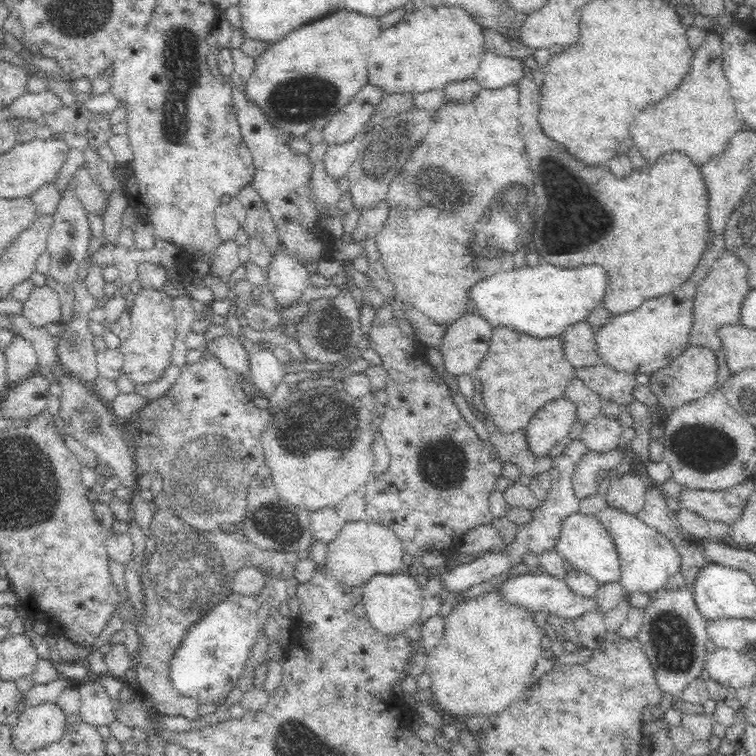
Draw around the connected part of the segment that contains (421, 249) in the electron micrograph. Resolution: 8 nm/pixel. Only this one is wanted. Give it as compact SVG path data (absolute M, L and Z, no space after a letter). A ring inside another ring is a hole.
M506 85L495 89L484 89L479 96L466 103L450 103L446 107L442 106L440 110L444 110L444 120L438 120L438 124L434 124L430 128L430 134L422 140L420 148L412 152L410 160L405 164L402 172L390 184L386 199L390 201L392 210L390 216L384 223L384 228L375 236L378 251L380 252L380 262L385 266L387 272L386 277L393 283L395 287L396 299L399 300L399 306L403 305L408 311L423 312L434 324L438 324L446 330L454 321L463 314L468 313L470 304L474 304L472 298L472 288L486 280L488 276L494 276L506 270L514 270L518 266L526 265L526 242L530 232L534 230L534 184L532 184L532 168L530 162L526 158L526 150L524 150L524 140L520 138L516 126L518 124L518 116L521 113L521 105L519 104L519 87L517 85ZM484 216L492 216L492 220L508 220L508 224L484 224ZM438 218L444 218L444 226L438 224Z

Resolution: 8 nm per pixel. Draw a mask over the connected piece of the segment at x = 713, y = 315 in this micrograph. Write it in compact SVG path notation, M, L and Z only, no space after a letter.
M725 249L710 267L706 278L698 286L694 298L694 328L692 328L692 342L702 342L700 332L712 334L712 330L719 329L723 324L742 323L742 306L746 296L753 289L750 285L750 263L736 251Z

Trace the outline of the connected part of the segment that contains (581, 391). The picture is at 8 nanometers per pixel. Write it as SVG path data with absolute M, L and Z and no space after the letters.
M574 375L568 382L565 394L578 405L578 420L588 422L600 413L604 400L598 391L594 391L580 375Z

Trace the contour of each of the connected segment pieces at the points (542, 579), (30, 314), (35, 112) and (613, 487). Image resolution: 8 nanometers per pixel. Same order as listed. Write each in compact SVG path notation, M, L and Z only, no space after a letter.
M531 570L524 576L518 576L512 578L510 582L506 582L502 586L503 592L507 594L507 598L510 601L518 601L518 603L524 603L528 605L534 612L538 610L547 610L549 614L556 614L558 617L573 620L582 616L585 612L596 612L604 615L600 605L598 605L598 599L595 596L585 596L575 592L572 588L569 588L563 579L555 578L546 572L540 570Z
M41 285L34 287L29 298L24 302L23 315L36 326L58 322L62 319L62 303L59 289Z
M42 90L38 94L26 92L18 96L11 104L13 112L16 115L26 115L26 117L43 117L47 114L54 113L62 106L62 98L52 92L52 90Z
M626 471L623 474L614 474L610 478L608 490L603 492L609 504L629 514L638 514L638 510L644 506L646 488L638 474Z

